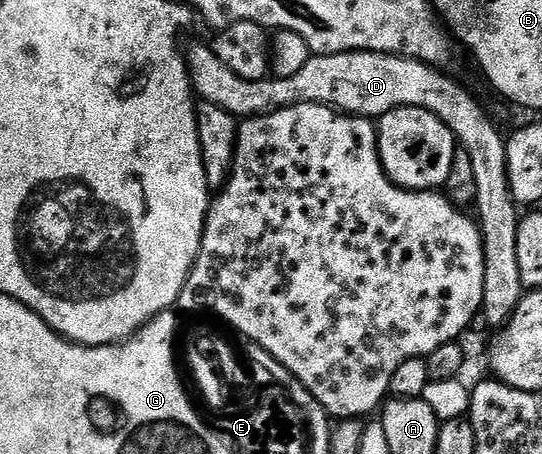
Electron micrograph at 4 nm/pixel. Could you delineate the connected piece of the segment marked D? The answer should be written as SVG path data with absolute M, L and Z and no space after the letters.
M207 42L196 43L187 48L188 75L192 79L193 92L203 102L218 105L218 109L226 109L226 113L237 117L249 115L265 115L283 107L291 107L294 103L325 103L343 111L345 115L363 115L379 117L399 107L417 107L434 113L452 130L457 144L470 153L470 161L474 169L474 185L476 186L476 202L474 215L480 224L480 232L484 238L484 256L486 257L486 281L482 289L484 302L482 314L489 328L499 329L507 323L514 309L520 304L521 297L526 293L522 272L518 270L518 225L522 218L518 205L512 199L508 184L508 162L506 161L506 139L498 128L492 124L484 107L463 87L455 83L443 70L429 64L420 63L417 59L405 59L399 55L377 55L375 51L347 51L341 55L313 54L289 79L269 77L262 81L246 81L246 77L238 77L224 64Z

